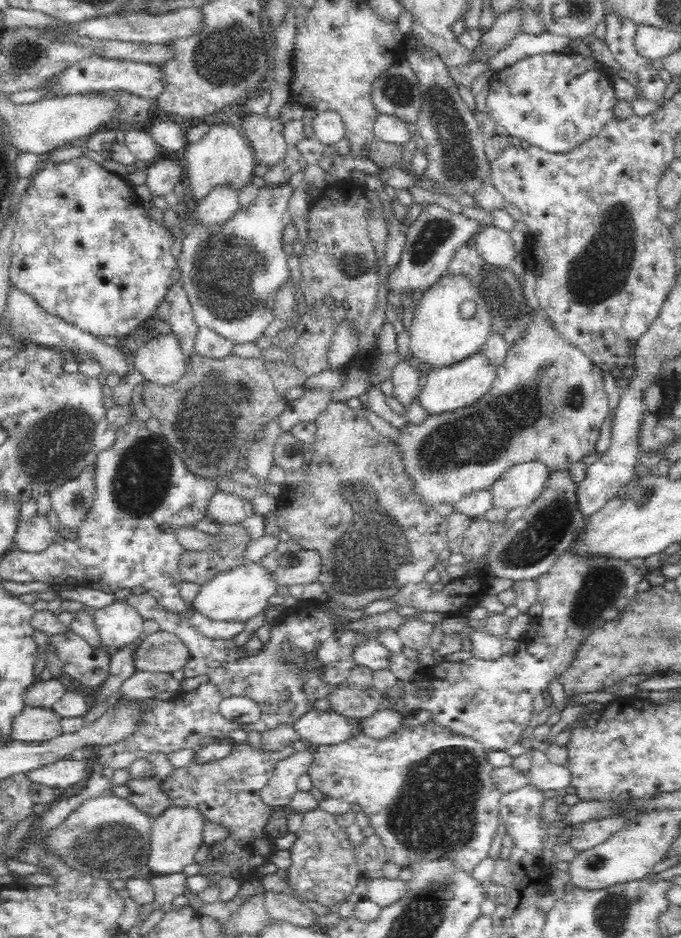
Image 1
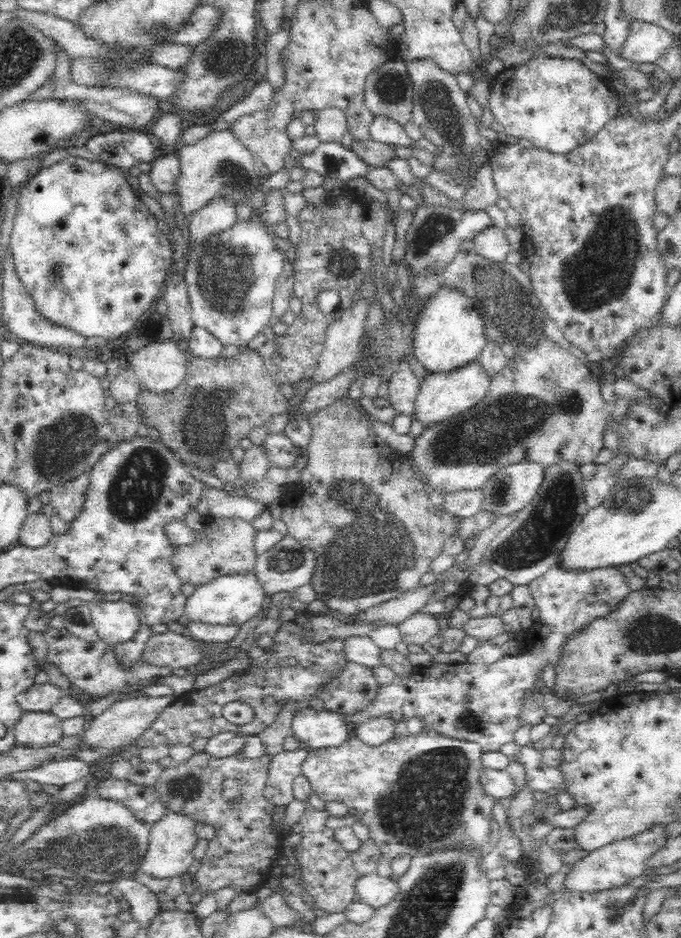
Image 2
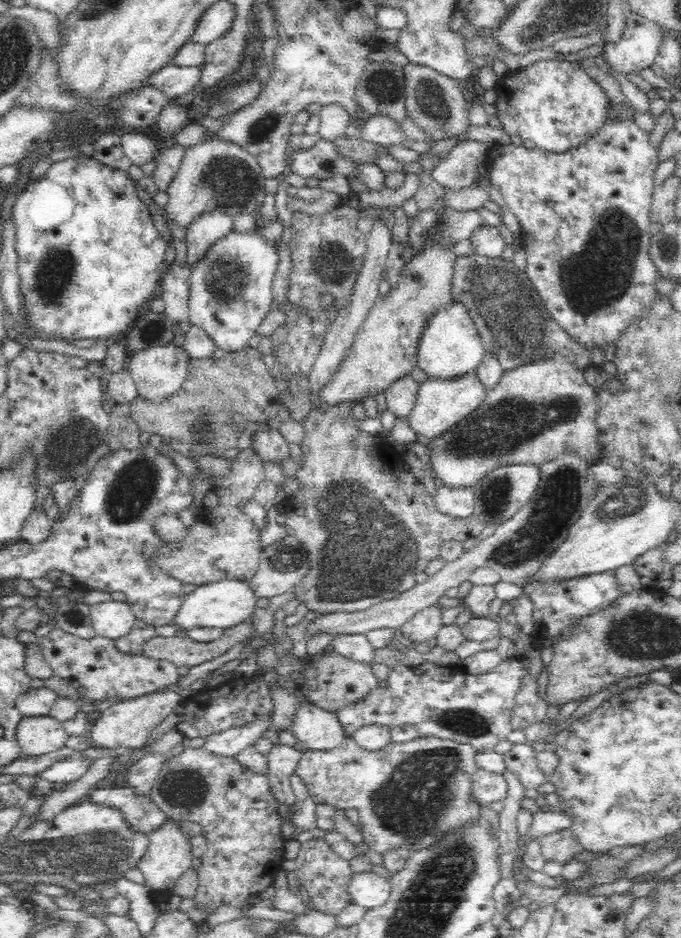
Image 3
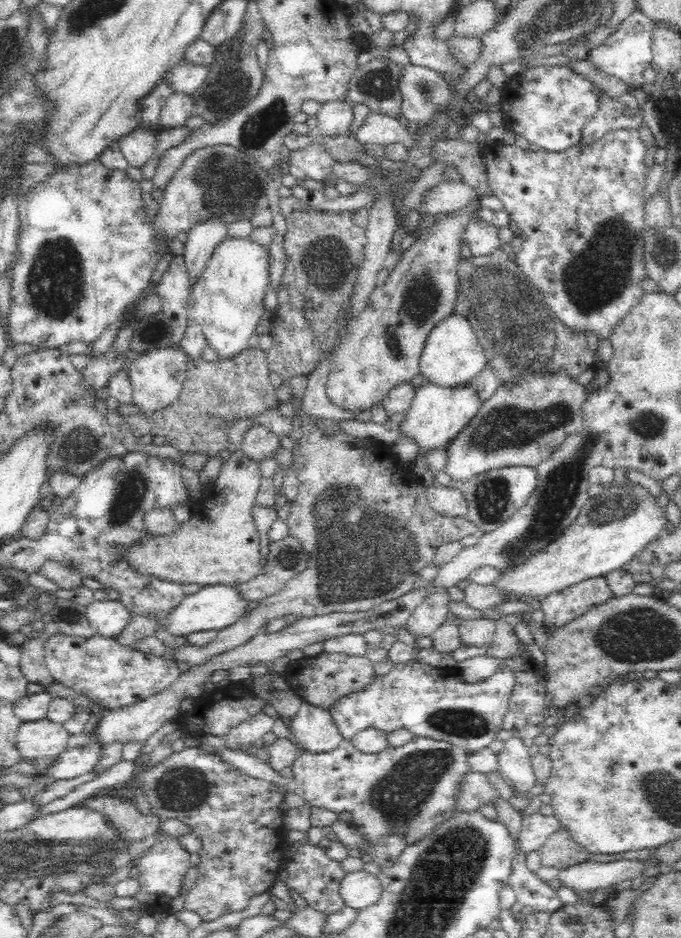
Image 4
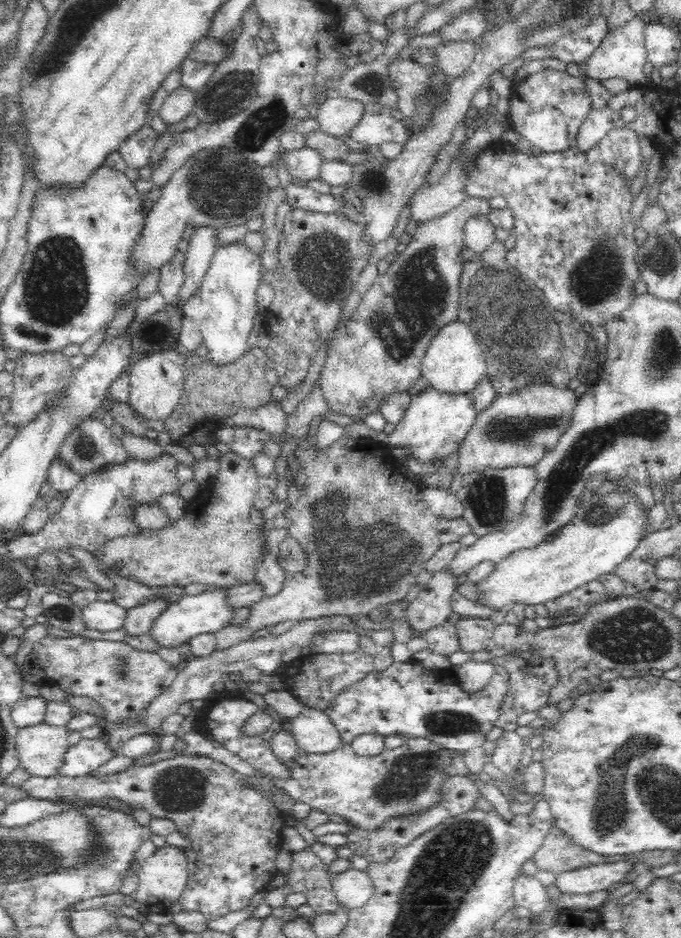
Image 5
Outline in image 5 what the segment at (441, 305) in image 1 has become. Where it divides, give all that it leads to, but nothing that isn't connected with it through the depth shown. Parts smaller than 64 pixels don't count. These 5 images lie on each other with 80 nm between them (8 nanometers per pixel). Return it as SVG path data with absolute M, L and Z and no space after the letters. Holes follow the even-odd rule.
M459 320L440 328L436 338L430 342L426 357L421 365L421 381L444 395L470 395L487 376L487 359L479 348L477 336L470 327Z

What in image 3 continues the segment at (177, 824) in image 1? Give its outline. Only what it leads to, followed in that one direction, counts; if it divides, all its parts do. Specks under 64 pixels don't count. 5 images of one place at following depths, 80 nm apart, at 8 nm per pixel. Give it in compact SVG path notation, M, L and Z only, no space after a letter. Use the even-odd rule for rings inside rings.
M166 819L162 827L149 834L149 848L145 856L137 865L138 870L143 875L143 887L152 895L152 892L174 892L176 880L192 867L194 858L190 839L178 831L174 820Z

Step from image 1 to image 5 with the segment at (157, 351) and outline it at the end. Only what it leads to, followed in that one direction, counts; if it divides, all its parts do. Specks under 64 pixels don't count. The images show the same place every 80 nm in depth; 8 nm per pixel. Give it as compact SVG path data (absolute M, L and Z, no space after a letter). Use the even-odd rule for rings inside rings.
M174 351L148 353L127 370L130 384L128 407L146 422L165 422L173 416L178 406L185 380L185 358Z

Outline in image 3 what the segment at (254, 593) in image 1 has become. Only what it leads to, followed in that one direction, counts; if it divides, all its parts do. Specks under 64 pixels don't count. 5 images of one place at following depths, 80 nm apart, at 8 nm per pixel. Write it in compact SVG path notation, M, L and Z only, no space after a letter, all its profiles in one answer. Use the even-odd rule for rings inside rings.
M220 580L197 586L194 592L185 596L184 602L175 612L171 624L192 631L192 628L230 628L249 617L256 609L256 595L248 588L244 580Z

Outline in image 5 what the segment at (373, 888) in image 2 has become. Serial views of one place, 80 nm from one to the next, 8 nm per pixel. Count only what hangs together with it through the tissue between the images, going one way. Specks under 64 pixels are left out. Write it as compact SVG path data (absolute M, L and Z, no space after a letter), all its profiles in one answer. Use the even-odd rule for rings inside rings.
M351 869L336 873L332 878L332 893L340 902L341 909L350 910L364 906L372 898L372 883L366 873Z

